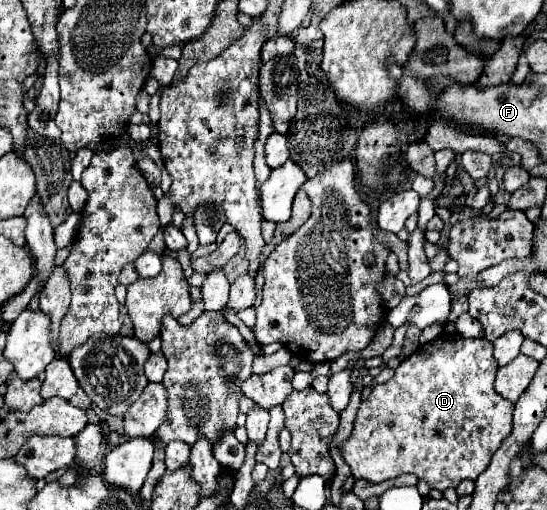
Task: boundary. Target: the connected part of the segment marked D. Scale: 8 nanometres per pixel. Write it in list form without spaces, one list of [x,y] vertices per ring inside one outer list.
[[[441,334],[439,338],[419,346],[417,352],[399,364],[389,382],[377,384],[361,402],[351,436],[339,444],[339,452],[349,464],[353,478],[383,482],[409,472],[419,480],[427,480],[431,488],[441,492],[457,488],[465,478],[475,482],[477,476],[489,466],[497,448],[511,434],[513,426],[513,404],[493,390],[497,368],[493,344],[483,338]]]

